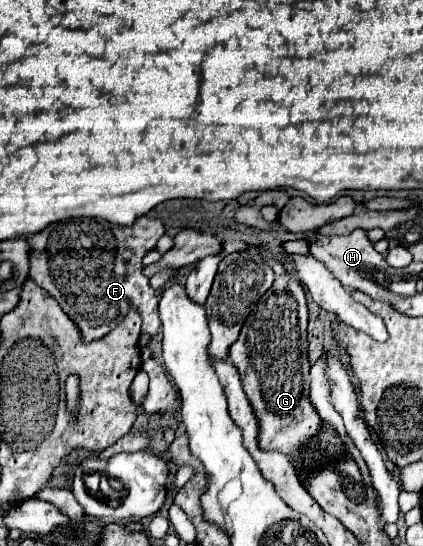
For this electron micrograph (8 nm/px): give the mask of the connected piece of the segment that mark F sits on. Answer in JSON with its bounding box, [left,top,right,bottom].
[27,217,165,341]

